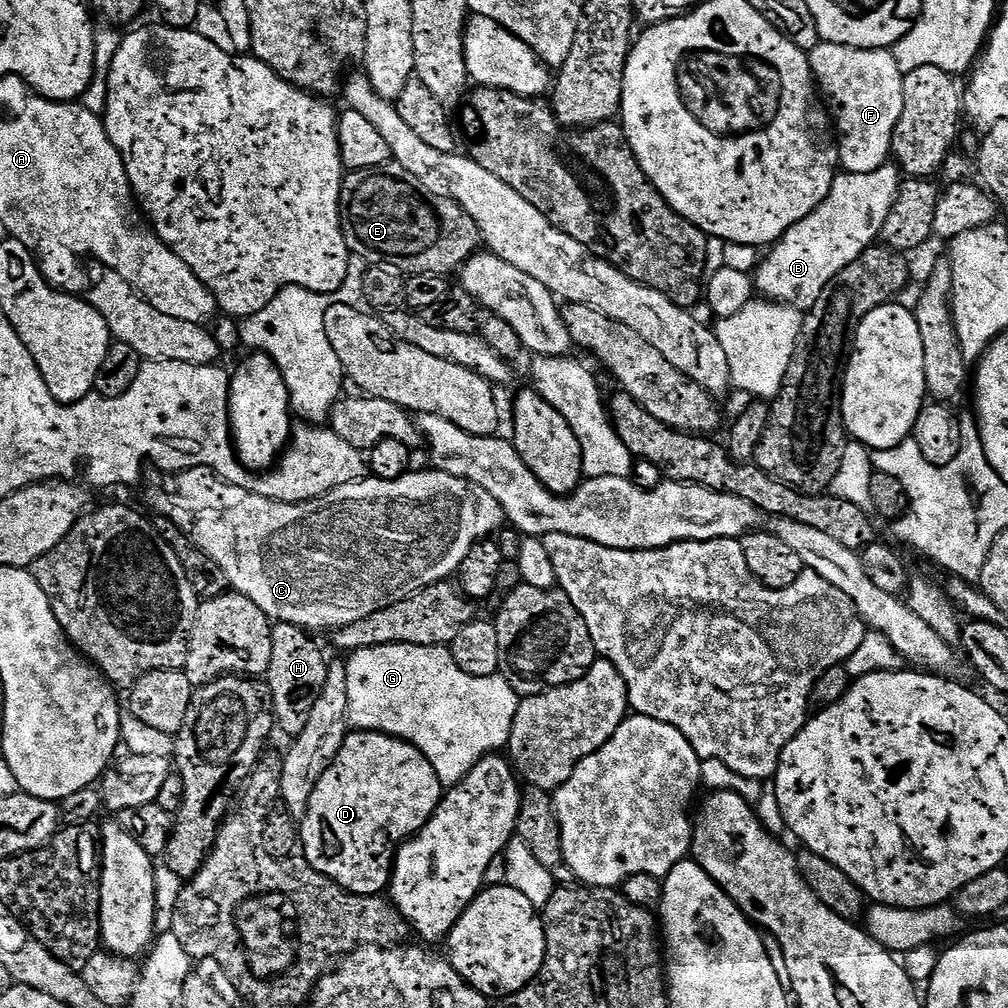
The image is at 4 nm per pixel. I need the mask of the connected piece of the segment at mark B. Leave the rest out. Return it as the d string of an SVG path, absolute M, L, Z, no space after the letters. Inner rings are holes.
M889 162L878 170L870 170L870 174L854 174L853 172L841 171L830 186L830 194L818 207L802 222L790 226L782 239L771 245L769 254L761 259L759 268L754 273L754 288L765 300L771 300L778 304L789 304L792 308L807 310L822 298L822 290L850 262L854 262L867 248L873 247L881 239L884 231L886 218L896 205L896 199L900 196L900 185L902 183L902 172L895 163Z

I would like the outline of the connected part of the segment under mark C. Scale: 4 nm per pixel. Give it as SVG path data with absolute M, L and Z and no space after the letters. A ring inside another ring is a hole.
M185 468L182 472L171 474L156 470L153 471L153 476L149 478L148 485L144 488L144 500L154 511L169 516L180 528L186 527L188 519L192 519L192 536L200 547L199 551L214 562L218 562L218 566L222 566L226 574L229 585L241 596L250 598L250 602L254 602L258 610L265 612L269 620L281 624L293 624L305 630L316 630L312 628L335 630L342 626L350 626L350 622L362 622L362 618L370 618L370 614L374 614L377 610L386 610L386 606L394 606L394 602L402 602L402 598L410 598L410 594L426 586L436 584L440 580L448 580L451 572L452 575L459 573L462 558L470 554L470 546L474 546L479 540L489 539L505 527L504 508L498 502L498 498L494 498L494 494L489 494L487 490L482 490L482 486L466 478L454 478L454 474L446 474L439 470L431 471L413 470L397 480L375 478L355 480L353 484L338 486L333 492L328 492L317 500L307 500L305 504L283 504L277 500L262 498L257 492L240 488L210 468Z

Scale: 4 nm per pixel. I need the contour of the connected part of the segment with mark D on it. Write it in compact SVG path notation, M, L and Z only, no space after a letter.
M349 731L342 742L342 750L338 750L326 774L322 774L318 786L314 786L308 812L299 821L303 859L347 892L379 896L392 883L396 849L423 830L443 800L445 791L445 785L441 784L426 754L410 742L387 736L384 732Z

